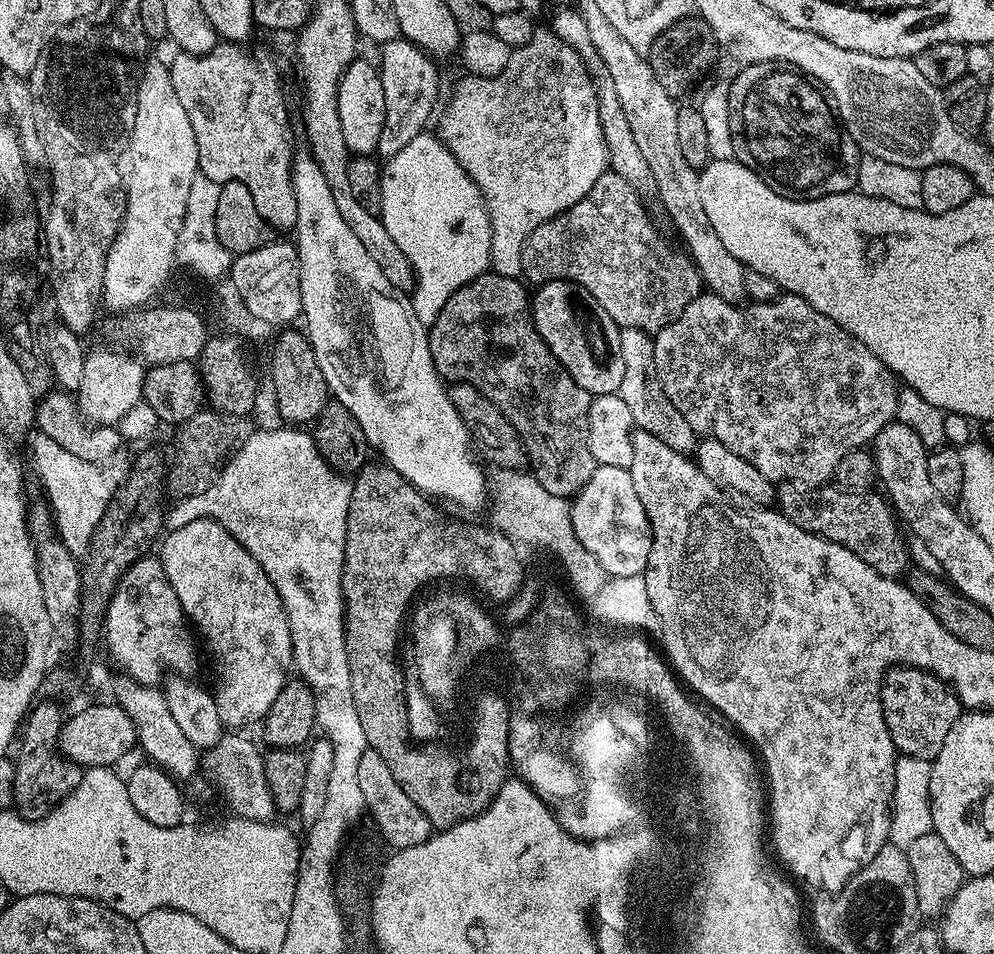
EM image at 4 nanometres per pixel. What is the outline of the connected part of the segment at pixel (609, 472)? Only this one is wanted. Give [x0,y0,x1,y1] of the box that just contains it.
[570,466,652,578]

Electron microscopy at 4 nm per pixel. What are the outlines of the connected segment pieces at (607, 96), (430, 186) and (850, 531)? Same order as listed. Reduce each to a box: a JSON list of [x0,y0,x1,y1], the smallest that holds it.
[[550,7,652,190],[378,130,492,326],[775,482,909,578]]

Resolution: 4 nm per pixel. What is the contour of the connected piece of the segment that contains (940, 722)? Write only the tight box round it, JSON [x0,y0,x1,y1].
[880,666,962,761]

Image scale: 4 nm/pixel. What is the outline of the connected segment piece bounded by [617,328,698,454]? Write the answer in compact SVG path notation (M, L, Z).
M623 328L620 331L622 360L625 363L625 373L617 395L626 402L630 409L633 425L646 433L654 434L660 442L672 450L685 454L691 453L698 437L693 427L686 421L681 411L670 401L658 376L658 368L654 359L654 338L651 333L638 329Z

